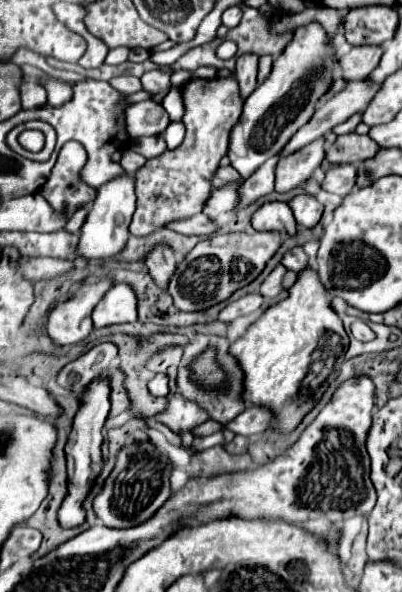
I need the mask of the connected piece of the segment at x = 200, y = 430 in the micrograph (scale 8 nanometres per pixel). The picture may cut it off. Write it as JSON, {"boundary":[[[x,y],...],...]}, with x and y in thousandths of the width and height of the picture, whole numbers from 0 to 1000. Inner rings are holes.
{"boundary":[[[515,709],[515,713],[505,713],[505,716],[495,716],[490,723],[480,723],[475,730],[480,733],[495,733],[495,736],[510,736],[510,733],[530,733],[530,730],[540,730],[540,726],[560,726],[545,713],[530,713],[530,709]]]}

